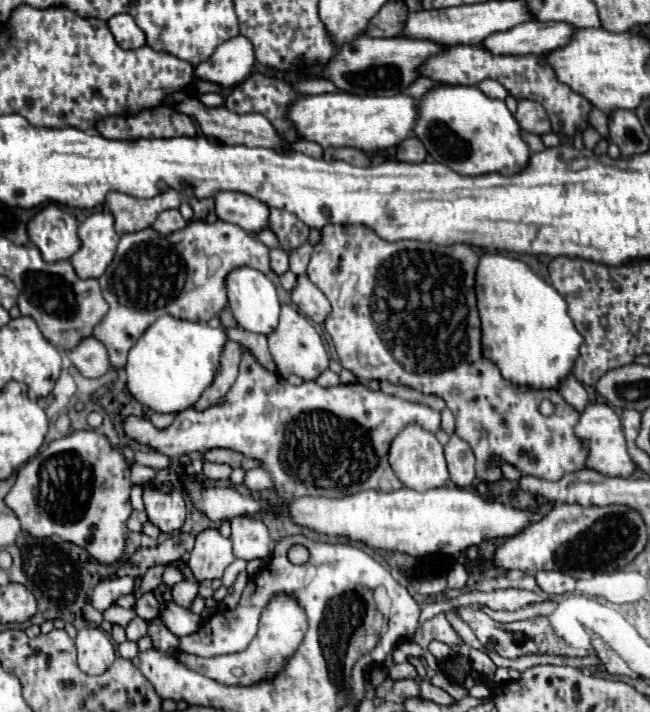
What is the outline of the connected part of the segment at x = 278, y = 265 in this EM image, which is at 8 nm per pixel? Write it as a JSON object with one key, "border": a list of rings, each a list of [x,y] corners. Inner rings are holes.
{"border":[[[281,248],[271,250],[271,270],[279,276],[289,270],[289,258],[287,258],[285,250],[281,250]]]}

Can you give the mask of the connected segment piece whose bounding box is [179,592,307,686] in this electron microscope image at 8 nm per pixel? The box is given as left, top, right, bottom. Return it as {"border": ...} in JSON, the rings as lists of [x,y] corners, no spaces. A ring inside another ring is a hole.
{"border":[[[279,592],[269,600],[267,608],[263,610],[263,616],[259,622],[259,636],[253,638],[253,642],[249,644],[245,652],[215,656],[215,658],[199,658],[199,656],[181,654],[179,660],[185,662],[191,670],[197,670],[199,674],[219,684],[255,686],[259,682],[273,680],[279,672],[283,672],[283,668],[287,666],[291,656],[295,656],[299,644],[303,642],[305,632],[307,632],[307,616],[303,612],[303,606],[299,604],[299,600],[295,600],[295,596],[287,596],[287,592]]]}

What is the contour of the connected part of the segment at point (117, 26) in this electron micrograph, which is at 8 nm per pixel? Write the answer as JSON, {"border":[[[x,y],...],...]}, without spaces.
{"border":[[[117,14],[107,24],[109,24],[109,28],[111,28],[111,32],[113,32],[113,36],[121,48],[129,50],[129,48],[145,46],[145,36],[131,16]]]}

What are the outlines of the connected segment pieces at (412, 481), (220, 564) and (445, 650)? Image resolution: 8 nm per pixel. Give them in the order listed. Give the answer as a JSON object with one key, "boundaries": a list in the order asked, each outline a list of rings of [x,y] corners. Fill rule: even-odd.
{"boundaries":[[[[409,424],[407,428],[401,430],[401,434],[393,440],[391,450],[389,450],[389,464],[397,478],[403,482],[403,486],[413,488],[413,490],[429,490],[429,488],[439,488],[445,486],[449,480],[445,456],[443,456],[443,446],[437,442],[433,432],[427,432],[419,424]]],[[[203,530],[197,536],[195,548],[191,550],[189,568],[199,582],[221,578],[225,568],[235,560],[233,544],[229,538],[223,538],[217,530]]],[[[433,640],[433,642],[429,644],[429,652],[431,652],[431,654],[437,658],[437,660],[445,660],[445,658],[453,656],[453,650],[451,650],[447,644],[437,642],[437,640]]]]}

